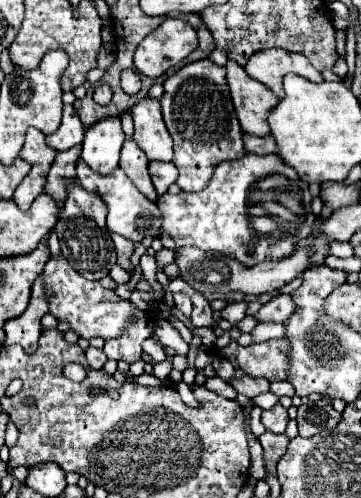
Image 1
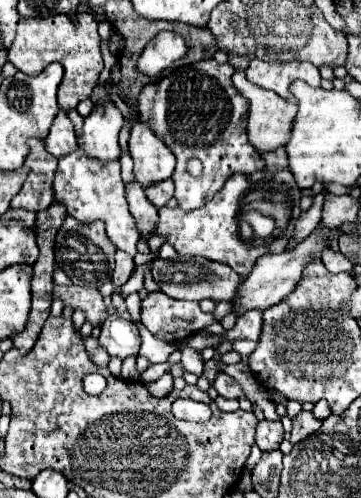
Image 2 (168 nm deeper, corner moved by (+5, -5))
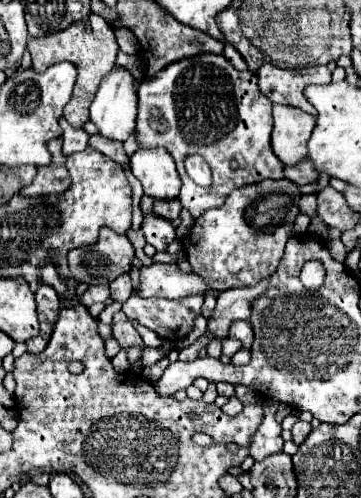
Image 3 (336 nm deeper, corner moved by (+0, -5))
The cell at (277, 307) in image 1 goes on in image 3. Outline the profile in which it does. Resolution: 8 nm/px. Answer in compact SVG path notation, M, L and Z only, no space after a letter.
M239 320L239 322L233 322L231 328L229 328L229 338L237 338L243 342L243 348L251 348L253 344L253 328L251 328L251 322L249 320Z

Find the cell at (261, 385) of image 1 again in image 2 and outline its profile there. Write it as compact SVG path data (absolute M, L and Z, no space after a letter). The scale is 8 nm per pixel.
M224 372L218 374L218 378L216 378L216 382L214 382L214 388L216 388L218 394L224 396L224 398L238 398L238 396L242 396L242 388L236 384L236 380L232 380L232 378L230 378L228 374L224 374Z

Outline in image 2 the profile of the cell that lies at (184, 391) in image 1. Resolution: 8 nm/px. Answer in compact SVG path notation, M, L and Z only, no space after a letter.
M176 400L172 406L172 414L180 420L194 420L194 422L206 422L210 420L210 406L194 400Z

